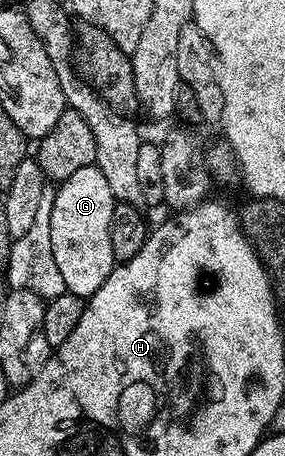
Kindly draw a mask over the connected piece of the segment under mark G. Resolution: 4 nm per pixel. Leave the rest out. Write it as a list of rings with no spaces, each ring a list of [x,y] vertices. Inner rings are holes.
[[[94,164],[69,174],[53,192],[51,218],[52,248],[57,267],[64,278],[66,291],[74,296],[90,298],[109,278],[117,263],[113,246],[109,242],[109,222],[113,222],[113,210],[117,203],[105,174]]]

